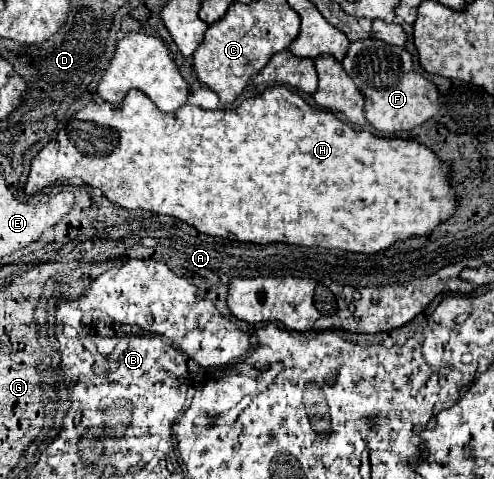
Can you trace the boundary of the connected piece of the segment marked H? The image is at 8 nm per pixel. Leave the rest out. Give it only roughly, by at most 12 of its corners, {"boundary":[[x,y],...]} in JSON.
{"boundary":[[285,85],[89,103],[33,159],[213,237],[379,253],[459,207],[425,145]]}

